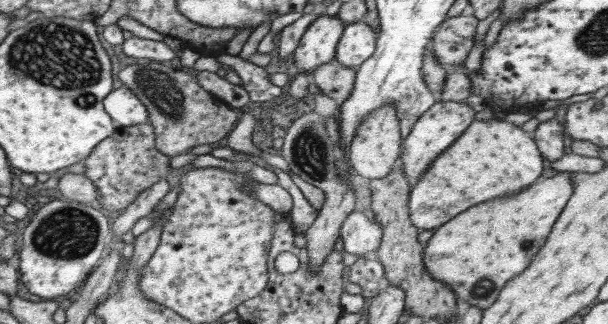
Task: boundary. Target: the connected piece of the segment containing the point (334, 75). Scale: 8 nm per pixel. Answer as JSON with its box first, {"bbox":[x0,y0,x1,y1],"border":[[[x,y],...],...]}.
{"bbox":[311,59,355,104],"border":[[[332,59],[315,68],[311,73],[315,85],[322,94],[340,104],[348,97],[349,91],[353,87],[354,71],[355,68],[343,67],[337,60]]]}

